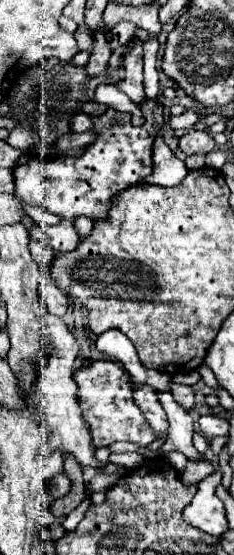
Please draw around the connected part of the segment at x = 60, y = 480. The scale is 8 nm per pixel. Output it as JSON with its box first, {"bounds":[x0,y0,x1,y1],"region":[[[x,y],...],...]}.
{"bounds":[49,474,71,500],"region":[[[65,474],[55,476],[55,480],[51,480],[51,484],[49,484],[49,494],[53,500],[67,496],[69,490],[71,490],[71,480]]]}

